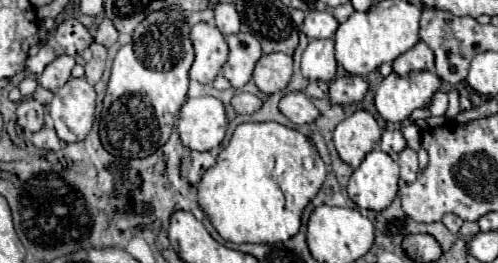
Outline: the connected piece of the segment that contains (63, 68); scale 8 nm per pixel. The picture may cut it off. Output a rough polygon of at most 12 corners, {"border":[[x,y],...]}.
{"border":[[65,55],[49,63],[37,77],[49,91],[71,79],[75,59]]}

